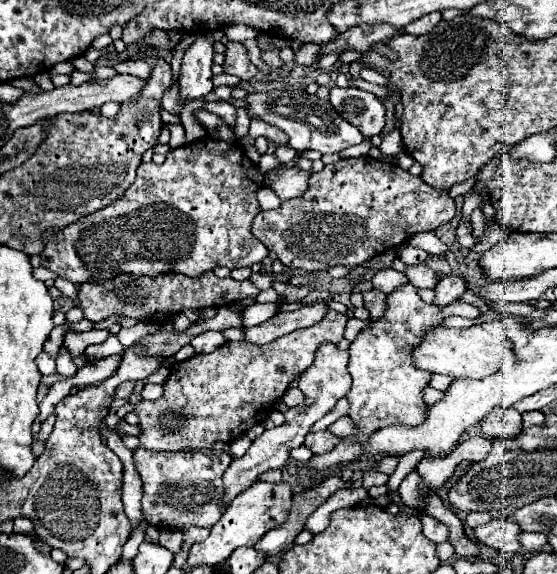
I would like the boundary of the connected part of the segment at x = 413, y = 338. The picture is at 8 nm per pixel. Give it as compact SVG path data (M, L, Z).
M406 284L404 288L388 294L388 308L384 318L370 322L370 328L366 328L350 344L348 372L352 376L352 388L348 390L346 398L350 402L348 416L352 418L352 424L358 428L358 432L342 440L368 442L368 438L380 428L392 424L414 428L426 420L428 404L422 398L422 390L428 386L432 374L414 366L412 352L422 344L422 338L430 328L440 326L442 320L452 314L470 314L470 318L480 316L476 306L462 300L446 308L426 304L418 296L418 288L412 284Z

